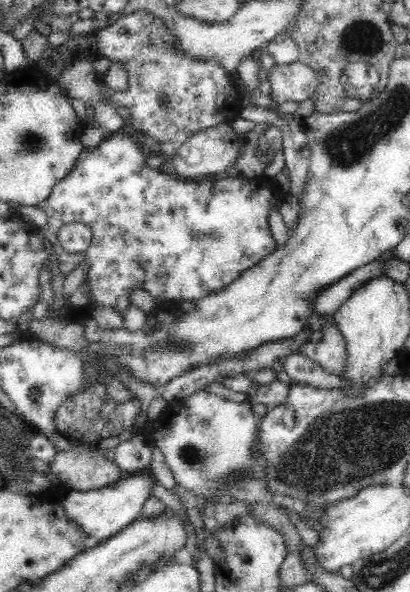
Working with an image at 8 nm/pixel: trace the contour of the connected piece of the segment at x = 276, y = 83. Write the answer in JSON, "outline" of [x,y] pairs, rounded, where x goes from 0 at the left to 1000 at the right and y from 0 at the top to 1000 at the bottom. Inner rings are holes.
{"outline":[[[739,106],[671,110],[654,133],[661,142],[661,164],[676,177],[700,172],[734,172],[754,167],[771,154],[771,125]]]}

